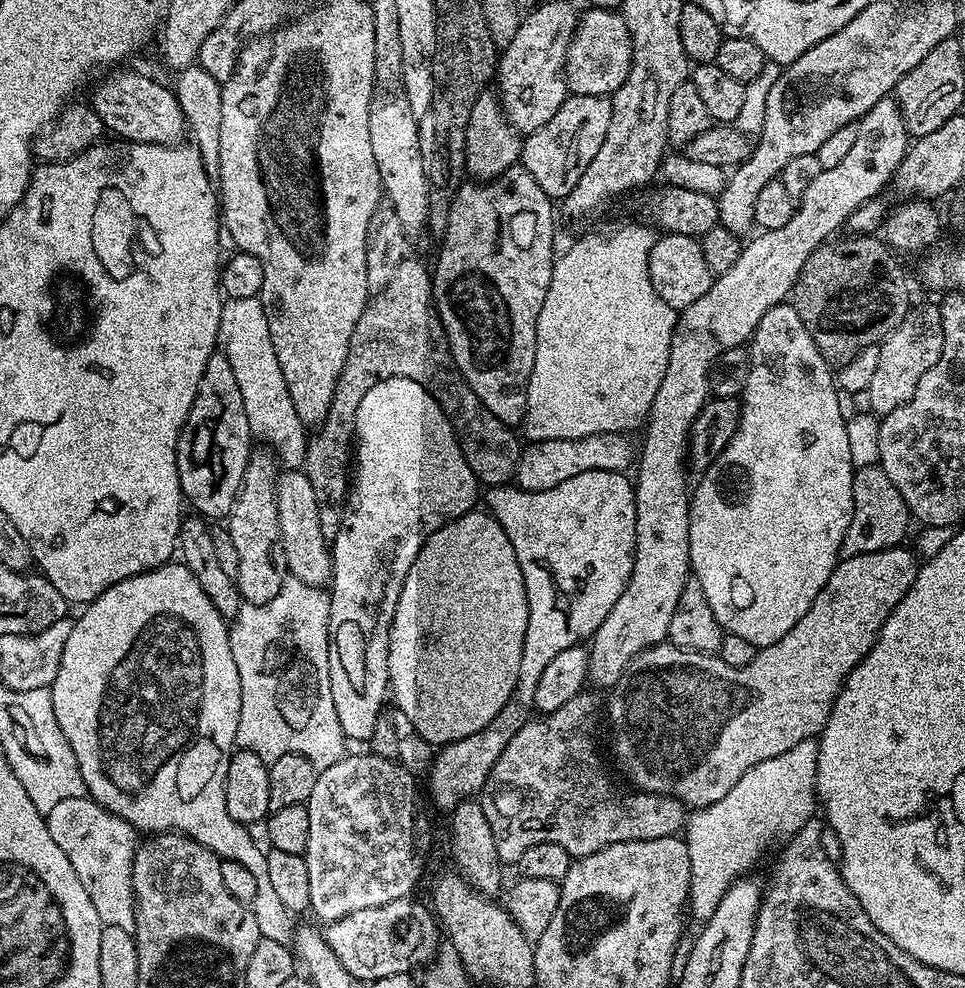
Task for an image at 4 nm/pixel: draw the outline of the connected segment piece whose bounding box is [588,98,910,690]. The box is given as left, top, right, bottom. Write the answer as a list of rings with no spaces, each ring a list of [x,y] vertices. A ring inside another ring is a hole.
[[[892,98],[880,100],[867,114],[860,117],[858,121],[858,139],[855,140],[854,147],[851,148],[850,154],[846,154],[846,158],[842,162],[838,162],[838,166],[822,168],[821,173],[818,174],[818,178],[814,178],[814,182],[811,182],[810,186],[807,186],[805,192],[799,196],[798,207],[796,211],[792,213],[790,222],[786,222],[786,226],[778,226],[778,230],[757,231],[755,233],[757,236],[754,237],[749,244],[747,241],[747,243],[741,247],[740,253],[738,254],[738,262],[734,262],[734,266],[730,266],[730,270],[719,273],[719,275],[713,279],[710,290],[706,290],[706,294],[702,294],[702,298],[698,298],[698,302],[694,302],[691,306],[683,309],[683,311],[679,313],[676,329],[674,330],[672,341],[670,342],[670,362],[666,366],[666,374],[662,378],[662,386],[658,386],[658,394],[654,394],[652,409],[648,412],[646,427],[643,429],[643,432],[645,431],[644,445],[642,445],[641,448],[639,445],[638,448],[638,468],[640,464],[640,473],[637,474],[636,480],[634,479],[634,487],[636,490],[636,553],[634,554],[634,566],[632,567],[632,573],[630,574],[630,582],[626,582],[626,590],[622,590],[622,598],[618,598],[618,602],[614,602],[614,610],[610,610],[610,614],[606,614],[606,622],[602,622],[602,626],[598,626],[598,630],[592,635],[590,647],[588,648],[588,679],[593,685],[595,683],[597,684],[597,686],[595,685],[597,689],[611,689],[612,685],[618,682],[618,678],[622,678],[624,669],[628,667],[629,662],[632,661],[638,653],[647,648],[653,648],[655,644],[665,643],[665,641],[668,640],[670,618],[674,618],[674,610],[678,610],[678,598],[682,598],[682,590],[689,582],[690,518],[688,517],[688,505],[690,503],[690,484],[688,488],[688,472],[690,473],[690,468],[688,465],[688,435],[692,433],[692,423],[696,421],[698,414],[710,399],[710,393],[712,392],[712,380],[710,377],[713,375],[712,367],[715,366],[716,359],[718,359],[723,352],[728,352],[731,348],[738,347],[739,344],[747,345],[749,341],[751,341],[753,334],[756,333],[758,322],[762,322],[762,314],[766,314],[766,310],[770,310],[774,306],[785,303],[785,301],[791,297],[796,283],[798,282],[798,274],[802,274],[802,266],[806,266],[806,258],[810,258],[810,254],[814,254],[814,250],[819,248],[820,245],[825,243],[829,238],[835,237],[837,233],[839,233],[836,231],[838,231],[840,227],[843,229],[845,225],[847,225],[849,218],[854,214],[854,210],[858,210],[858,206],[862,206],[867,200],[877,199],[877,197],[881,195],[880,191],[882,191],[884,187],[887,189],[889,185],[891,185],[892,178],[896,175],[898,166],[902,162],[904,155],[908,153],[909,147],[910,137],[908,134],[908,127],[904,121],[903,114],[900,112],[899,104]]]

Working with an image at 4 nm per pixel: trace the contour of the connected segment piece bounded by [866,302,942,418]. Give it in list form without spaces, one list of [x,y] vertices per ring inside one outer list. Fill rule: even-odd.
[[[913,303],[906,318],[880,341],[879,346],[878,367],[870,378],[866,399],[869,404],[867,407],[877,417],[883,418],[890,414],[890,410],[898,410],[898,406],[914,398],[914,390],[918,390],[922,374],[926,374],[926,370],[930,370],[930,366],[938,362],[938,354],[942,354],[942,314],[939,303]]]

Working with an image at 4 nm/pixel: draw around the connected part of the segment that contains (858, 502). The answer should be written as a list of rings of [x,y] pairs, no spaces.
[[[879,463],[857,468],[852,474],[852,517],[844,535],[844,556],[870,554],[897,547],[908,532],[910,513],[898,486],[890,482],[886,470]]]

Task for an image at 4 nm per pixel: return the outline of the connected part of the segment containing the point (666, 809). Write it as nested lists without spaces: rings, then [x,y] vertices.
[[[591,691],[580,692],[570,698],[566,706],[558,706],[558,710],[525,720],[505,742],[504,749],[499,749],[494,770],[490,770],[478,799],[486,814],[486,822],[490,822],[490,830],[494,830],[498,858],[505,865],[515,865],[530,846],[539,846],[541,842],[555,842],[573,858],[579,858],[606,850],[606,846],[614,846],[614,842],[675,836],[686,823],[686,809],[679,800],[653,792],[627,792],[612,781],[596,745],[596,727],[600,720],[602,724],[602,700]]]

